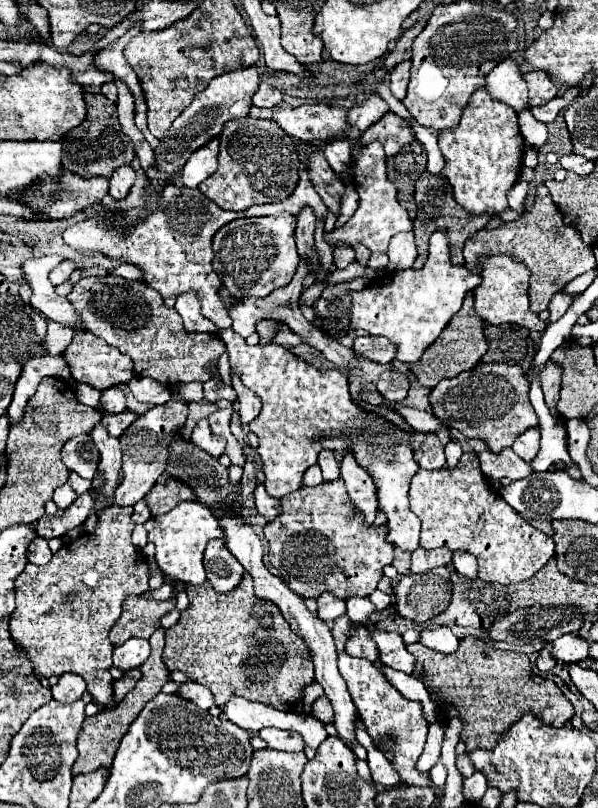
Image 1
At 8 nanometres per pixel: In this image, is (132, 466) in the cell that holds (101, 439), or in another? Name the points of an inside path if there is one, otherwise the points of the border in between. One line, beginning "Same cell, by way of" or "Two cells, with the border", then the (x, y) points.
Two cells, with the border (119, 437), (120, 446), (123, 452), (123, 462), (121, 465), (122, 475)

